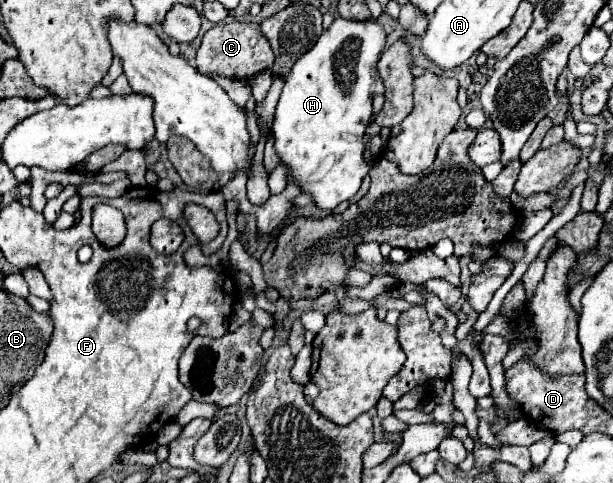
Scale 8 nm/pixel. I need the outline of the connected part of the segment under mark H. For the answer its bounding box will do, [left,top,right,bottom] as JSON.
[272,16,386,212]

